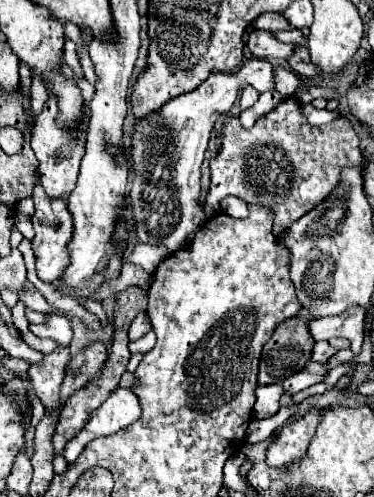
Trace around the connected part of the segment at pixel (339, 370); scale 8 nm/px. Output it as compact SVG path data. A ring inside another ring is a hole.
M350 361L331 369L323 382L325 384L329 384L330 386L334 386L343 375L345 375L350 370L354 369L356 365L357 362Z

